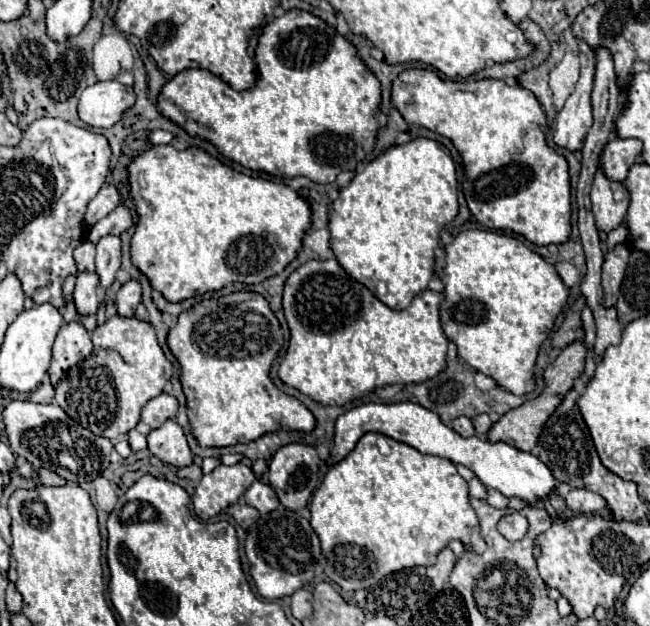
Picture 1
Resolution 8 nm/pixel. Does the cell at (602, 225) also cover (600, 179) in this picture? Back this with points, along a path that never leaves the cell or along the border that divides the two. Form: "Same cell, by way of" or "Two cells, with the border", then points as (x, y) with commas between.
Same cell, by way of (603, 222)

